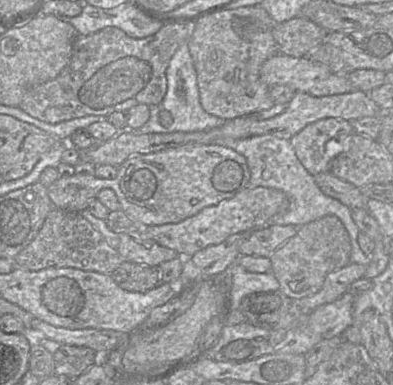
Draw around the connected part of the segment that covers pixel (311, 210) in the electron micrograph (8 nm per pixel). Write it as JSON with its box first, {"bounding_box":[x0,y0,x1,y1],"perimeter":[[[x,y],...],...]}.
{"bounding_box":[215,135,369,266],"perimeter":[[[258,135],[246,139],[222,138],[215,144],[229,147],[246,158],[250,170],[247,188],[273,188],[286,194],[290,201],[290,207],[284,214],[274,217],[272,224],[301,227],[324,216],[337,216],[349,234],[350,263],[366,266],[369,264],[369,256],[362,252],[357,242],[360,231],[352,219],[351,209],[321,191],[315,181],[315,176],[312,176],[299,161],[290,140],[280,139],[273,135]]]}

